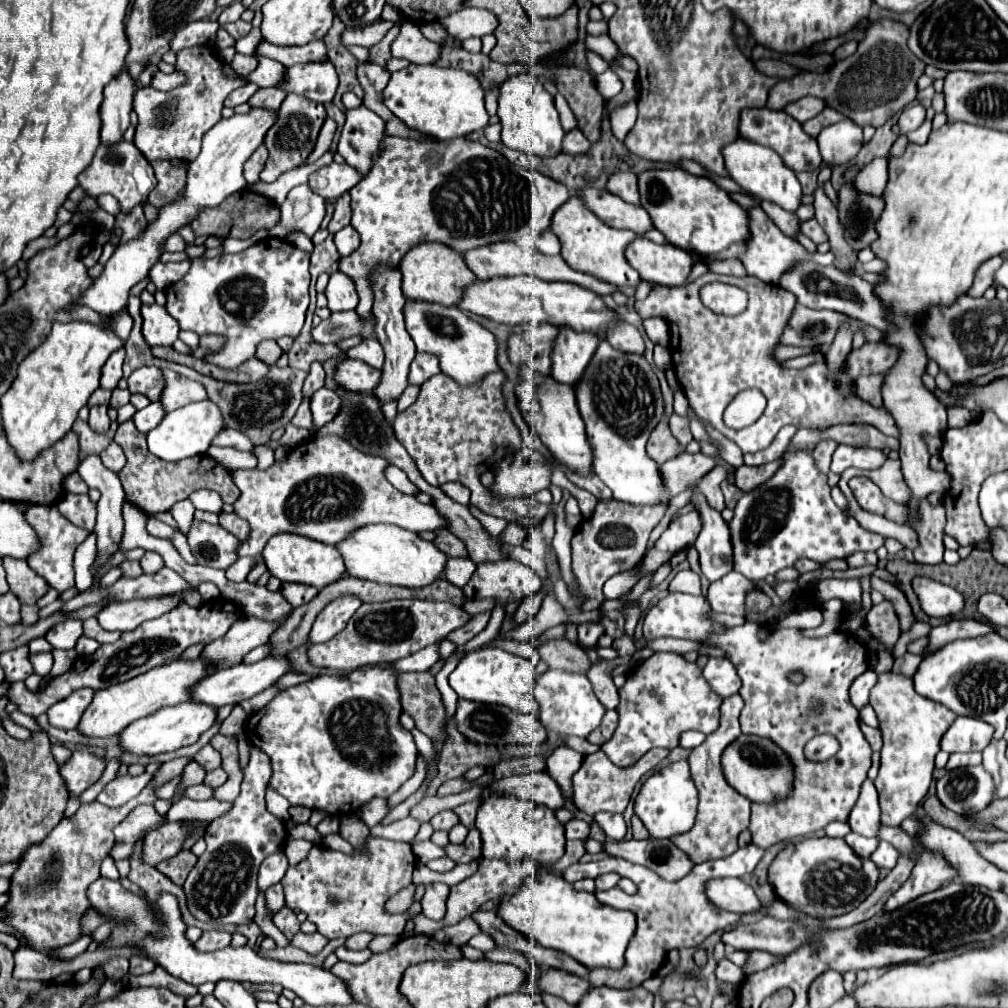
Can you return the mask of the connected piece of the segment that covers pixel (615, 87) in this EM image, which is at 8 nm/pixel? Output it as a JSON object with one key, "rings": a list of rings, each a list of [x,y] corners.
{"rings":[[[609,69],[609,71],[605,71],[603,75],[597,77],[597,89],[599,89],[599,93],[601,93],[605,99],[611,99],[611,97],[619,95],[619,91],[623,89],[623,83],[621,83],[621,79]]]}

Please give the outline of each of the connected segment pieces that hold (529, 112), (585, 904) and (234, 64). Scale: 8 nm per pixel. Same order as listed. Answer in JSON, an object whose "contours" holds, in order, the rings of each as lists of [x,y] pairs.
{"contours":[[[[525,71],[519,75],[507,77],[499,85],[499,97],[497,97],[497,115],[501,119],[501,141],[517,151],[523,153],[535,153],[535,155],[559,155],[561,153],[561,141],[563,141],[563,127],[559,123],[559,113],[553,105],[553,97],[547,93],[547,89],[541,85],[541,81]]],[[[553,873],[529,875],[515,893],[503,897],[503,901],[497,907],[497,915],[509,927],[513,927],[515,931],[521,931],[525,937],[537,941],[541,947],[563,951],[589,969],[593,969],[593,967],[609,967],[609,969],[623,967],[625,949],[627,949],[627,945],[635,933],[635,915],[629,911],[619,911],[619,909],[601,905],[593,893],[575,891],[571,887],[573,885],[567,883],[561,875],[553,875]]],[[[237,53],[235,57],[233,57],[233,61],[229,63],[229,67],[237,73],[237,75],[249,75],[251,71],[255,71],[257,69],[257,57],[249,57],[249,55],[241,55],[241,53]]]]}

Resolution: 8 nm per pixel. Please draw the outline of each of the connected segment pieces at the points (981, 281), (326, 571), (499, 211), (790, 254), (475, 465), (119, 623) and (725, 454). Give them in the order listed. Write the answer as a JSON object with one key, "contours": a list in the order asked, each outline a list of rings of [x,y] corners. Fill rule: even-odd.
{"contours":[[[[999,255],[987,259],[987,261],[979,267],[979,271],[977,271],[977,275],[975,275],[975,281],[973,281],[973,285],[971,285],[971,289],[969,289],[967,295],[971,295],[971,297],[981,297],[981,295],[985,293],[985,289],[993,285],[993,273],[1001,267],[1001,263],[1003,263],[1003,259],[1001,259]]],[[[293,533],[273,535],[263,549],[263,559],[265,559],[265,565],[271,571],[271,575],[277,577],[279,581],[313,585],[319,589],[327,587],[327,583],[335,583],[337,579],[341,579],[341,575],[345,571],[343,557],[333,545],[325,545],[315,539],[307,539],[303,535],[293,535]]],[[[391,137],[387,139],[387,147],[383,155],[375,161],[375,167],[363,177],[363,183],[355,187],[351,193],[351,209],[353,219],[351,227],[361,235],[361,245],[349,257],[339,261],[339,271],[353,279],[355,289],[359,293],[357,315],[361,321],[371,321],[371,289],[367,287],[367,271],[375,267],[375,263],[395,263],[399,265],[401,257],[415,245],[423,241],[439,241],[449,245],[451,249],[465,253],[471,247],[481,247],[497,241],[519,241],[529,233],[531,237],[539,235],[543,229],[551,225],[553,213],[571,197],[567,187],[547,179],[545,175],[519,167],[507,161],[499,151],[485,147],[481,143],[469,139],[449,139],[449,141],[419,141],[419,139],[403,139]],[[531,201],[547,201],[545,209],[537,209]]],[[[755,205],[753,209],[749,209],[747,215],[751,215],[749,217],[751,239],[747,241],[745,253],[739,257],[739,261],[743,263],[747,275],[753,275],[753,277],[757,277],[757,279],[761,279],[765,283],[777,283],[779,275],[785,271],[785,267],[791,267],[791,263],[795,263],[797,259],[811,259],[811,261],[815,261],[819,265],[833,265],[835,257],[831,253],[825,253],[825,255],[821,255],[821,253],[807,253],[801,243],[797,243],[797,241],[789,239],[787,235],[783,235],[771,223],[771,219],[767,219],[767,215],[763,213],[763,209],[759,205]]],[[[495,371],[471,387],[461,387],[449,375],[439,373],[423,383],[421,393],[413,405],[409,405],[403,413],[397,413],[393,431],[429,485],[441,487],[447,481],[459,481],[471,491],[471,503],[475,507],[505,521],[527,515],[545,519],[547,511],[551,509],[549,505],[543,505],[533,497],[499,499],[479,481],[481,473],[485,473],[491,465],[491,455],[507,455],[521,447],[521,433],[503,403],[503,381],[505,375]]],[[[149,599],[147,603],[143,601],[115,603],[115,605],[103,607],[95,617],[105,631],[133,631],[143,621],[155,619],[171,611],[179,603],[181,599]]],[[[707,427],[707,431],[709,431],[709,435],[715,439],[715,441],[719,441],[721,445],[723,445],[723,449],[719,451],[719,455],[721,455],[721,459],[725,459],[729,465],[733,465],[733,467],[741,467],[743,465],[743,453],[739,451],[739,447],[735,445],[735,443],[731,443],[727,437],[723,437],[719,431],[715,431],[713,427]]]]}

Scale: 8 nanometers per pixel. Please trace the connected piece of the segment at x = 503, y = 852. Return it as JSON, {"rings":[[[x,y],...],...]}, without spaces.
{"rings":[[[491,793],[479,803],[475,827],[481,833],[483,857],[487,859],[507,859],[509,863],[515,863],[533,857],[541,861],[541,865],[547,865],[565,853],[565,827],[557,821],[555,811],[535,801]]]}

